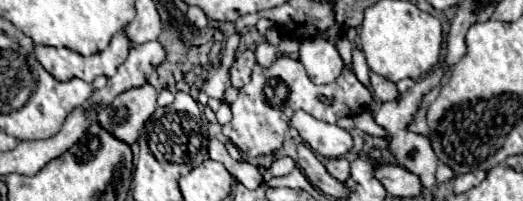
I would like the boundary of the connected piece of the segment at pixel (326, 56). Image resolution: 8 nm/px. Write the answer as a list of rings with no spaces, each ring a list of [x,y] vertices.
[[[320,37],[300,43],[300,63],[306,67],[312,83],[316,85],[334,83],[344,69],[338,49]]]

